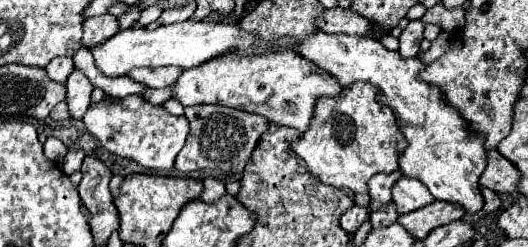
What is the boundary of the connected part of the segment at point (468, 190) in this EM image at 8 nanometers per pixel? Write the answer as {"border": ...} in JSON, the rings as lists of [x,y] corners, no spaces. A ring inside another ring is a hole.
{"border":[[[321,30],[305,38],[297,52],[335,76],[341,86],[353,86],[355,82],[375,84],[379,90],[375,96],[377,102],[383,102],[393,110],[397,128],[407,142],[399,156],[399,170],[405,176],[421,180],[437,200],[459,204],[467,212],[483,208],[483,196],[479,192],[479,176],[487,166],[483,138],[467,126],[463,116],[445,100],[435,84],[427,84],[419,78],[421,70],[427,68],[427,62],[419,56],[403,58],[373,38],[327,34]]]}

